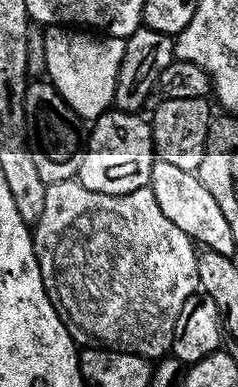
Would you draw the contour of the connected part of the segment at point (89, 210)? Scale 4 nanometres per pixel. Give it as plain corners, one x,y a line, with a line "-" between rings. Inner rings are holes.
74,178
47,184
45,189
47,190
47,207
43,210
43,218
39,218
39,222
32,229
33,249
41,261
43,286
73,339
81,346
111,348
115,352
130,352
146,358
164,357
173,347
173,331
175,322
179,318
179,310
183,310
183,302
187,302
187,298
191,298
199,288
197,283
198,249
194,241
190,240
187,234
183,234
183,230
179,230
179,226
175,226
175,222
171,222
167,214
163,214
163,210
159,208
159,202
155,202
152,188
148,186
131,190
131,194
112,196
99,194
95,190
87,190
87,186
83,186
80,180

